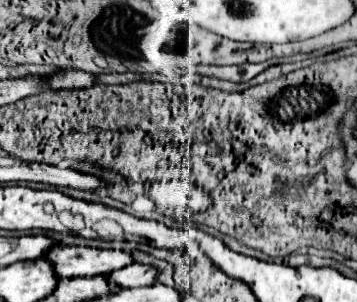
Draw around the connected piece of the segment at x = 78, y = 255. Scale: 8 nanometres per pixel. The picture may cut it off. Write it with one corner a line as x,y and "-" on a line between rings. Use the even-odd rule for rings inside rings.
86,245
56,247
44,257
52,259
58,277
108,275
134,261
132,255
122,249
94,249

